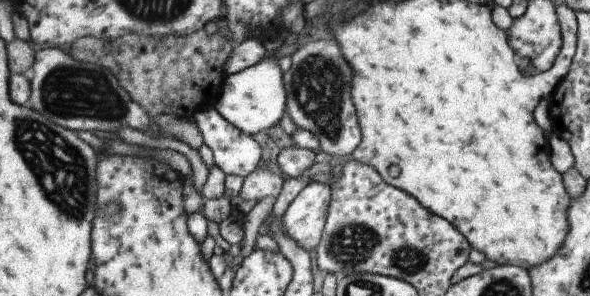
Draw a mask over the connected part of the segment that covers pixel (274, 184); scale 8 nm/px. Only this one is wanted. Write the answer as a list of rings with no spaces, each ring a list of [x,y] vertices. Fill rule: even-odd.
[[[267,168],[262,170],[252,170],[247,176],[244,177],[238,197],[244,201],[261,200],[262,198],[273,196],[275,199],[278,197],[283,180],[277,174],[272,173]]]

